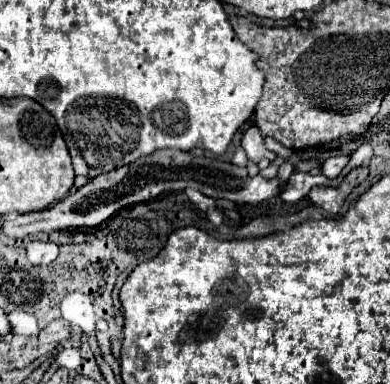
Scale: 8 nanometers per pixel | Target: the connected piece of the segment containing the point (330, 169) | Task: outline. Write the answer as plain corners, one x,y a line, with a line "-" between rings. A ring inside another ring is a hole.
335,155
335,157
329,157
329,159
323,163
321,171
323,171
327,177
335,179
337,175
343,173
343,169
347,167
349,161
351,161
351,155

